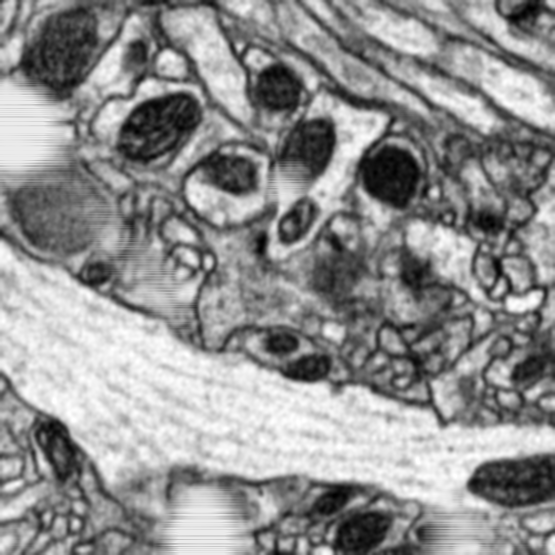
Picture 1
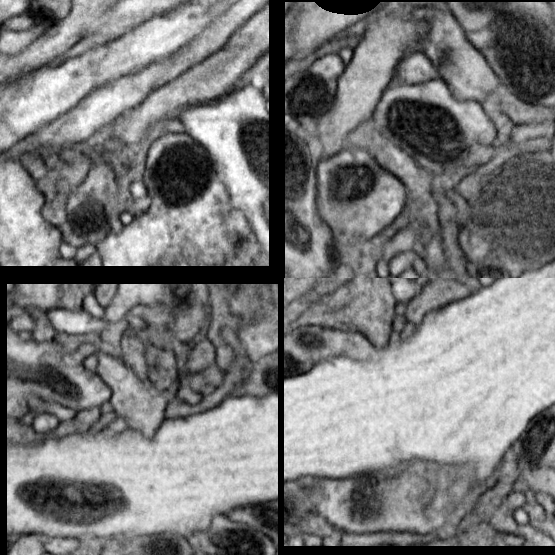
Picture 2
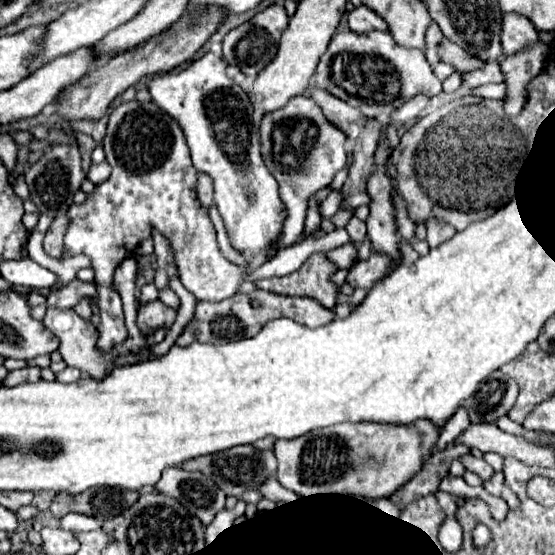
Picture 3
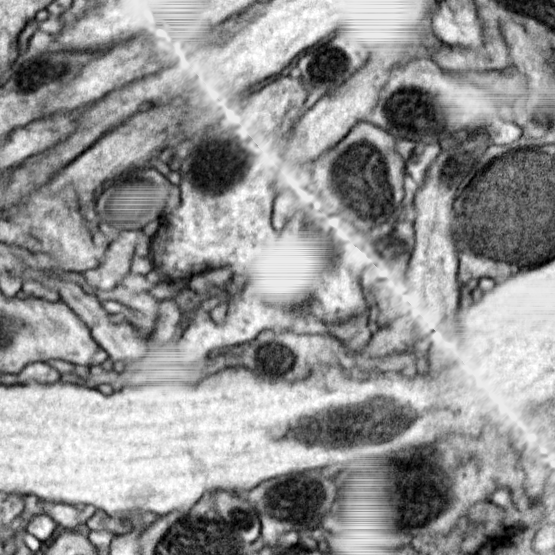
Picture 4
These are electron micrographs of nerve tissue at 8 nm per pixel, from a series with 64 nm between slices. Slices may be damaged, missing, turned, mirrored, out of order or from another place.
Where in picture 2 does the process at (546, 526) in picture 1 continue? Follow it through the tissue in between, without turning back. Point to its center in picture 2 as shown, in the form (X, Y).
(58, 547)

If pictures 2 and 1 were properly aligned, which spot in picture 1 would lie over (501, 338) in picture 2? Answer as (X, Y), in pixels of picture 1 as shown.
(90, 346)

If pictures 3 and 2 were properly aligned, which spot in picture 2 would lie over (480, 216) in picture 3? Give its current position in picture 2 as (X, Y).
(534, 266)

